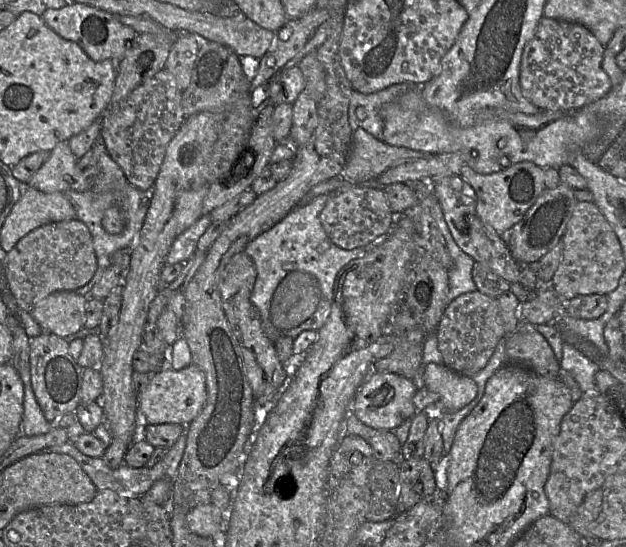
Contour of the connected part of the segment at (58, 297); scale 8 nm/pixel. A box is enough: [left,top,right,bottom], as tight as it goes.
[30,292,86,338]

